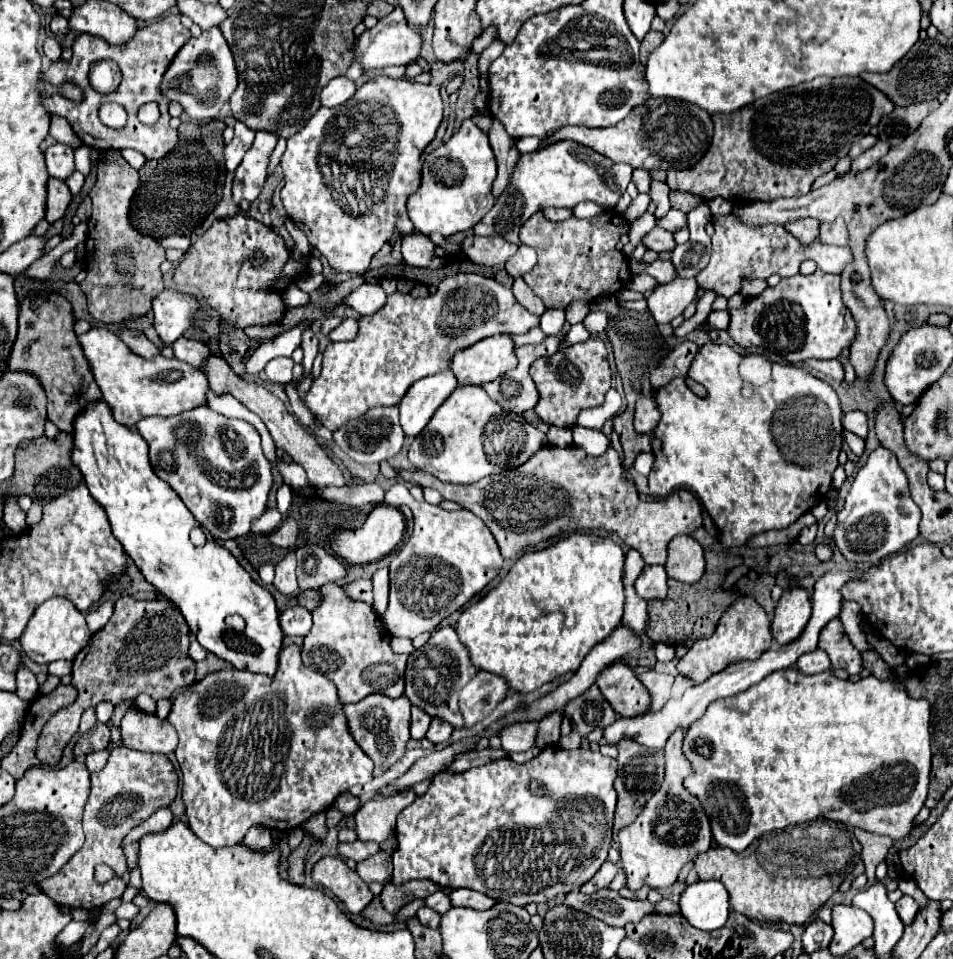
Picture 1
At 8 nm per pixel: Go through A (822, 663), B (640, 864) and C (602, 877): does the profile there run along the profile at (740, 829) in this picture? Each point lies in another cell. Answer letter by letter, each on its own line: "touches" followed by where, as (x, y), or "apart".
A: touches (810, 674)
B: touches (693, 792)
C: apart

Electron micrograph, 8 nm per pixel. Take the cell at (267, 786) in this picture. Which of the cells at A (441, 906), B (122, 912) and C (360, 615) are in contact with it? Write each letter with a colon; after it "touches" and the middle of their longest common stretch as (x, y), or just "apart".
A: apart
B: apart
C: touches (321, 673)

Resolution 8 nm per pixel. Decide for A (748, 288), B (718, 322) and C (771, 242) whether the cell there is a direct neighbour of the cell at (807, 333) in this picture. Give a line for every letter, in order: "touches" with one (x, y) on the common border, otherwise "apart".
A: touches (758, 294)
B: touches (729, 318)
C: touches (827, 272)

